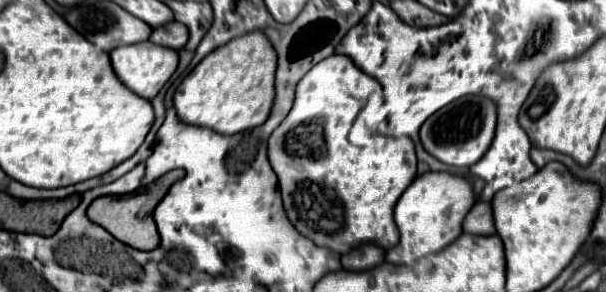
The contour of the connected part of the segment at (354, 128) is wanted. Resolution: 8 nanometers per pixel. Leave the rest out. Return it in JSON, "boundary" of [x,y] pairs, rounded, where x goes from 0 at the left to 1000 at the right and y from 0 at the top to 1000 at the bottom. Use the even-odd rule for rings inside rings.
{"boundary":[[[545,188],[545,195],[538,195],[535,209],[521,216],[521,223],[495,271],[495,284],[492,284],[492,298],[488,298],[488,346],[485,346],[482,380],[479,380],[475,401],[462,421],[462,435],[452,442],[452,455],[449,455],[446,476],[442,476],[442,545],[446,545],[446,565],[449,565],[449,579],[455,586],[459,620],[462,620],[472,736],[475,736],[475,750],[482,757],[482,771],[485,771],[498,805],[505,805],[508,818],[515,818],[521,839],[541,846],[541,853],[548,853],[548,860],[554,860],[554,866],[574,866],[584,839],[594,839],[594,832],[604,832],[604,825],[611,825],[611,832],[627,832],[627,846],[634,846],[634,853],[644,853],[644,846],[650,846],[650,839],[657,832],[660,798],[657,798],[653,764],[650,764],[650,702],[653,702],[653,688],[660,682],[660,668],[667,661],[667,647],[670,647],[670,640],[683,620],[683,606],[686,606],[686,524],[683,524],[683,490],[680,490],[677,469],[670,469],[670,462],[647,462],[647,455],[642,452],[644,438],[647,435],[644,435],[644,421],[640,421],[640,360],[637,360],[637,339],[634,339],[634,305],[627,298],[627,284],[624,284],[617,264],[597,250],[597,243],[578,209],[578,195],[571,195],[571,188]],[[528,483],[531,483],[531,497],[535,497],[535,538],[531,538],[531,545],[518,545],[518,510],[521,510],[518,490],[528,490]]]}

